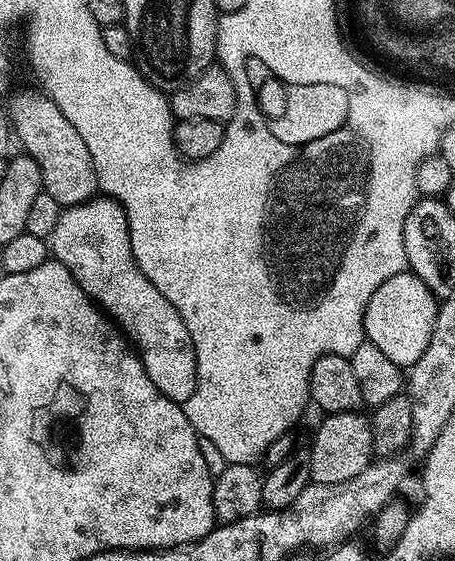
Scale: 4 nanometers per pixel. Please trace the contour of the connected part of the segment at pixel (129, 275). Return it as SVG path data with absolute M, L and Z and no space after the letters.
M98 194L82 204L70 204L62 207L59 218L55 222L55 230L51 237L51 252L63 266L73 275L73 280L89 295L90 300L115 321L116 327L131 341L141 358L147 378L155 382L155 386L167 398L176 404L184 405L197 388L197 363L195 350L191 342L191 334L175 306L163 298L163 294L139 270L137 259L133 253L129 219L125 207L108 194Z

